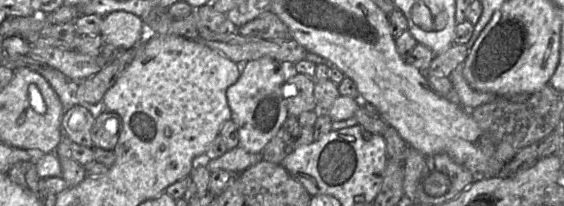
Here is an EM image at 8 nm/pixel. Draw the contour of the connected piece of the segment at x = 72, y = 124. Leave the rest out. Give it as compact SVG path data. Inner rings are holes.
M75 104L71 109L65 111L62 119L62 135L66 135L73 142L88 148L94 148L91 138L91 130L95 117L90 110Z

